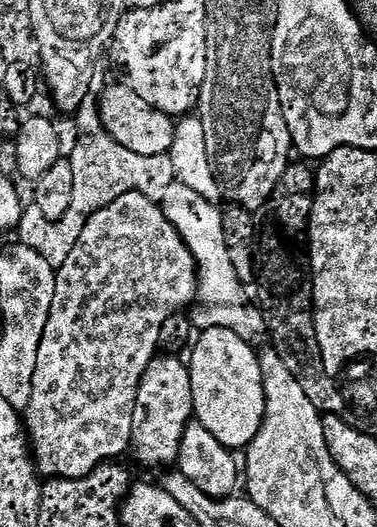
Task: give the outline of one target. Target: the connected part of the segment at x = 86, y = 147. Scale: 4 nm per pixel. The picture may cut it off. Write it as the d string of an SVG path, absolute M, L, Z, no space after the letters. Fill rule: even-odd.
M97 63L92 68L84 92L80 95L77 103L75 113L77 113L77 125L82 138L76 143L69 157L76 164L85 163L87 175L81 173L75 178L68 214L62 217L60 224L52 222L46 219L37 205L31 203L24 208L22 219L17 228L20 244L41 253L56 269L68 259L68 254L75 245L76 238L66 227L73 225L75 229L82 228L87 217L107 208L117 197L121 197L127 192L139 192L156 201L162 200L165 189L176 180L170 154L133 153L132 150L125 149L123 145L109 137L100 121L98 108L99 97L103 95L108 83L106 67L102 63Z

